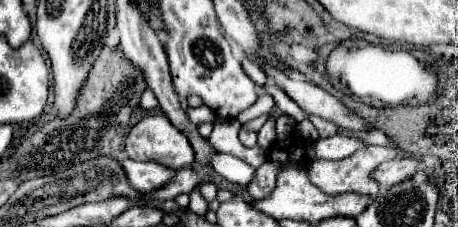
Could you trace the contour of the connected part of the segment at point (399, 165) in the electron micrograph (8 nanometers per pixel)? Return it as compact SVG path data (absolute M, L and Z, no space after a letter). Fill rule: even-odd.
M397 157L397 159L385 161L383 165L379 165L373 171L373 179L383 187L393 187L401 181L411 179L417 173L419 165L421 161L417 157Z

